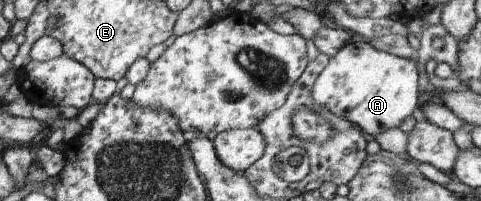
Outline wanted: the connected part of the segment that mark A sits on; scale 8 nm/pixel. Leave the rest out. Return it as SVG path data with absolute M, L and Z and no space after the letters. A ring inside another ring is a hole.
M355 37L346 42L336 55L329 57L324 71L315 81L313 98L316 108L328 108L334 115L342 116L355 123L366 133L366 137L373 139L375 135L387 129L398 128L400 123L406 117L410 117L418 107L418 71L416 62L379 50L370 43L370 40Z

